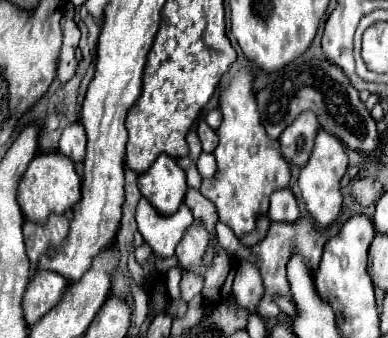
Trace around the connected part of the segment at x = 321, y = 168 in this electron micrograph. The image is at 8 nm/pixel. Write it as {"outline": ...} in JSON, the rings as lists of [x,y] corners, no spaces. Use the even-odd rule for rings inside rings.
{"outline":[[[319,130],[317,138],[315,138],[313,152],[311,152],[307,164],[301,168],[301,174],[299,174],[301,196],[305,200],[309,214],[315,218],[315,222],[319,226],[333,224],[337,220],[337,216],[341,214],[341,208],[343,208],[341,178],[343,178],[345,170],[347,170],[347,154],[343,150],[343,144],[335,136]]]}

